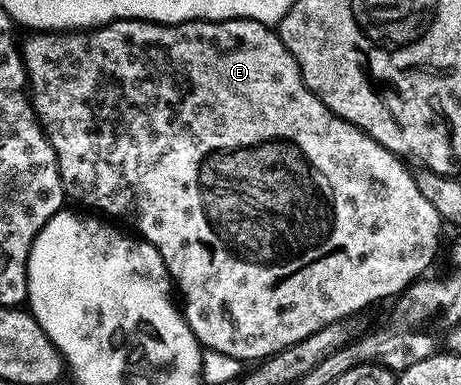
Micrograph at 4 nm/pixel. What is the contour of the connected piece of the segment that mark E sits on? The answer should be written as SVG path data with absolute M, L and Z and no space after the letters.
M114 19L111 23L105 23L90 29L68 29L65 31L37 31L28 34L28 39L21 43L21 56L23 58L23 68L27 71L27 87L29 88L29 98L31 108L35 110L35 118L39 121L39 126L47 135L49 145L53 147L53 153L57 157L59 166L59 176L63 182L63 190L68 200L76 199L79 203L84 203L87 208L95 213L102 213L112 220L120 221L124 219L127 223L132 223L138 232L147 242L153 244L157 253L161 253L161 261L165 261L167 274L177 291L183 294L182 313L187 324L191 327L191 332L197 336L200 344L206 350L217 353L228 354L229 357L242 361L255 359L262 361L277 354L281 349L309 337L309 333L317 333L325 325L329 325L338 319L347 319L351 315L358 315L366 312L366 307L370 303L375 303L378 299L390 300L398 297L416 282L424 274L423 271L435 259L435 254L439 251L439 227L441 220L437 209L421 197L421 189L417 189L414 174L409 170L400 156L395 155L389 149L385 149L373 137L369 137L360 127L354 127L349 121L337 117L331 110L316 97L305 85L301 77L301 69L297 61L285 49L285 45L279 40L278 34L268 24L258 23L252 19L190 19L187 23L150 23L147 19Z

